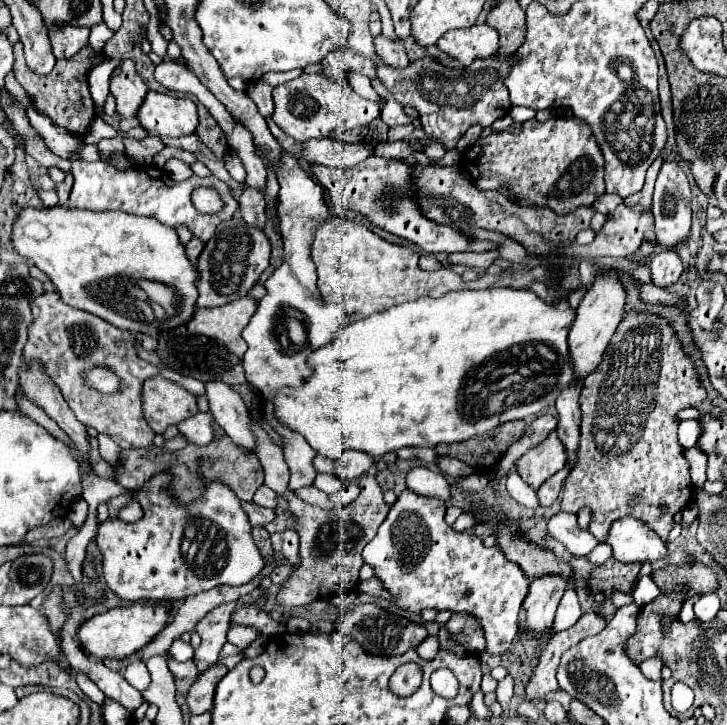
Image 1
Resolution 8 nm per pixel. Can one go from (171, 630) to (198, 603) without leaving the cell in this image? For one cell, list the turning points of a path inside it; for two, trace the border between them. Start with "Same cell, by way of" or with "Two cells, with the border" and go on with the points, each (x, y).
Same cell, by way of (188, 617)

